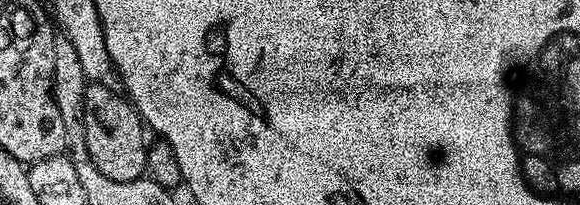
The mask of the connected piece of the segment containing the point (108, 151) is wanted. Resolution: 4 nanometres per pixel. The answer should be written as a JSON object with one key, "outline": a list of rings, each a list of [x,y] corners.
{"outline":[[[90,81],[86,85],[83,109],[85,153],[107,180],[136,182],[146,173],[147,130],[133,103],[118,94],[112,94],[101,82]]]}

